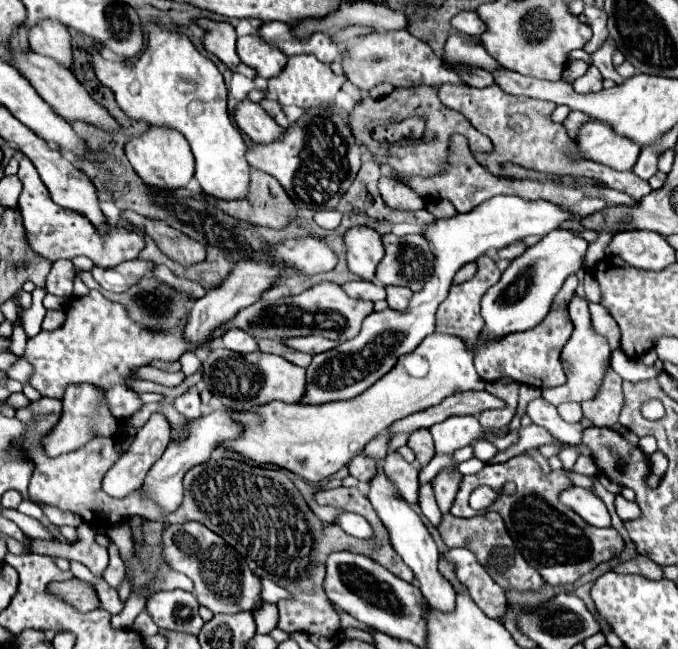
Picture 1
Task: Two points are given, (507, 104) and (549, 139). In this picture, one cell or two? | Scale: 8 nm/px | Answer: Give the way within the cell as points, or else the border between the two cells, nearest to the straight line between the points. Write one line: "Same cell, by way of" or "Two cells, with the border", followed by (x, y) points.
Same cell, by way of (532, 113)

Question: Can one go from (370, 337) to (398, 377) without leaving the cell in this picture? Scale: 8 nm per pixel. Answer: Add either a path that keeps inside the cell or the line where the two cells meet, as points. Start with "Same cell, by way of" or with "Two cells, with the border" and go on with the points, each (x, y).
Two cells, with the border (362, 394), (367, 392), (369, 388), (372, 388), (376, 381), (387, 375), (396, 366), (401, 356), (411, 353), (422, 342)

